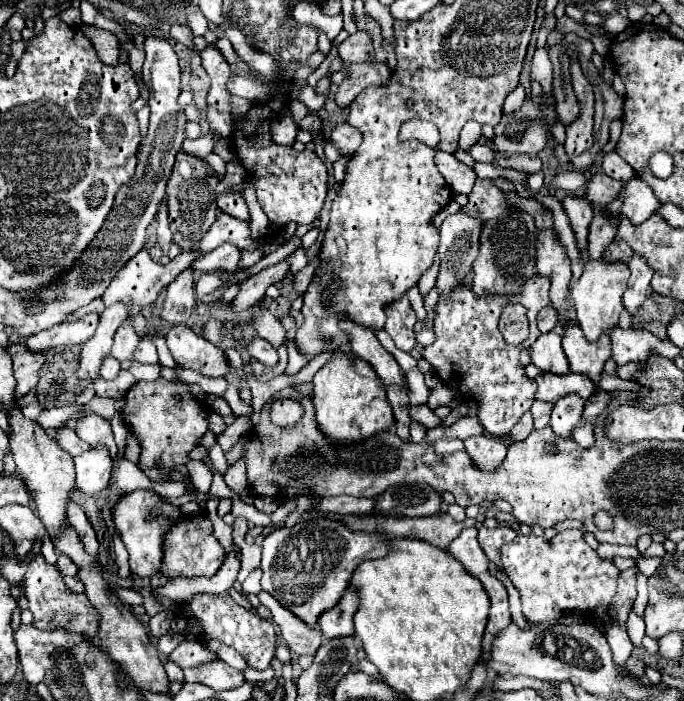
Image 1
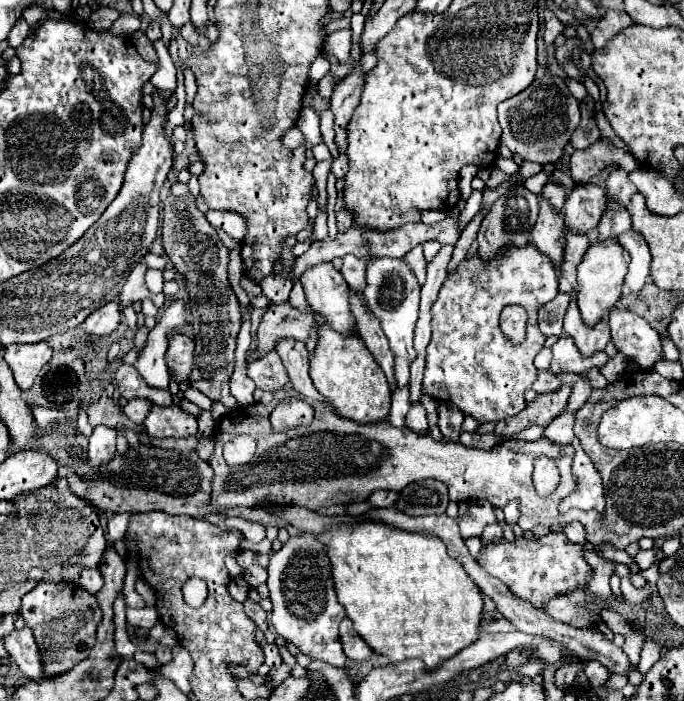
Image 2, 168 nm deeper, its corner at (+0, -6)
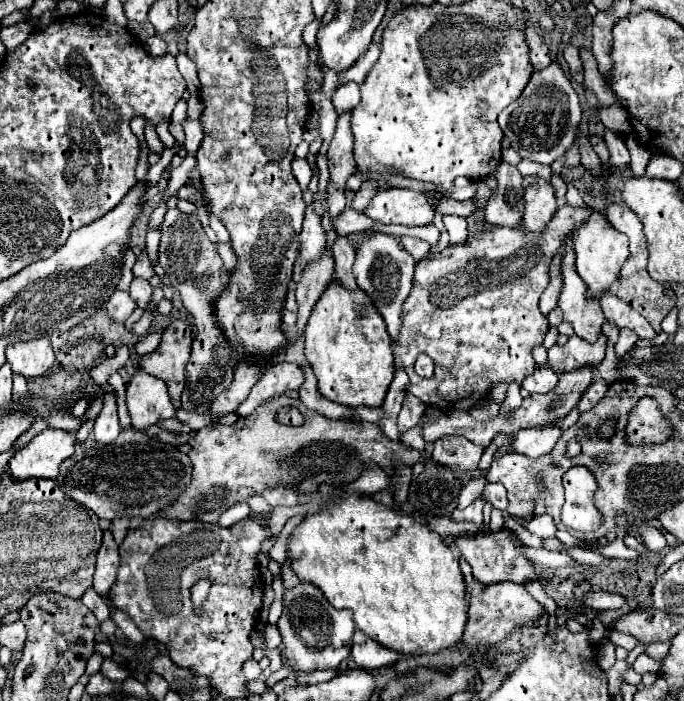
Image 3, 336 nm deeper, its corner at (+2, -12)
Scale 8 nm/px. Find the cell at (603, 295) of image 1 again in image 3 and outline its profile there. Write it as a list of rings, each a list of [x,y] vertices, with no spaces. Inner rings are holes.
[[[591,212],[591,216],[575,232],[575,254],[577,254],[577,274],[587,282],[589,296],[599,298],[601,292],[609,290],[611,284],[619,278],[619,270],[629,256],[629,238],[623,232],[617,232],[601,212]]]

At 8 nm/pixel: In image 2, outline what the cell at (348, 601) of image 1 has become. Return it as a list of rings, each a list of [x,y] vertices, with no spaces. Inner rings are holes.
[[[343,618],[341,626],[339,626],[339,640],[349,658],[365,660],[367,656],[371,656],[371,648],[363,642],[363,638],[359,638],[359,634],[355,634],[353,622],[349,618]]]

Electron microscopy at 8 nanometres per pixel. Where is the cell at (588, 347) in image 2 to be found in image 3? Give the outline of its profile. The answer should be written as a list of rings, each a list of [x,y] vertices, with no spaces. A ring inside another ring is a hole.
[[[569,234],[563,240],[563,262],[561,262],[561,276],[563,288],[559,294],[559,308],[563,310],[565,320],[573,324],[573,330],[583,340],[597,340],[601,332],[601,324],[605,320],[599,298],[587,296],[587,284],[575,270],[575,252],[573,252],[573,236]]]

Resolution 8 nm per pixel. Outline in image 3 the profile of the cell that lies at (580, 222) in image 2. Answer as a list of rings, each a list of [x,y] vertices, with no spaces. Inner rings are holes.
[[[565,204],[555,212],[553,220],[547,222],[543,232],[529,232],[521,226],[487,228],[467,236],[463,244],[447,246],[437,254],[425,254],[425,258],[421,258],[415,266],[413,290],[401,312],[403,328],[393,344],[395,368],[409,376],[407,392],[443,412],[471,410],[485,400],[495,384],[521,382],[529,376],[529,372],[537,366],[531,356],[531,348],[543,342],[549,328],[547,318],[539,312],[539,298],[549,282],[549,260],[561,248],[561,240],[589,218],[589,212],[591,208],[587,206],[573,208]],[[421,352],[435,360],[433,378],[421,378],[413,370],[413,364]]]

